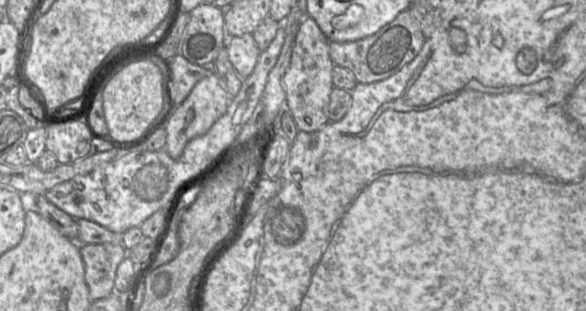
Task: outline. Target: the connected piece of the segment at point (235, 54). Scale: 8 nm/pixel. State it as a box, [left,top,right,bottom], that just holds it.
[227,33,261,79]

